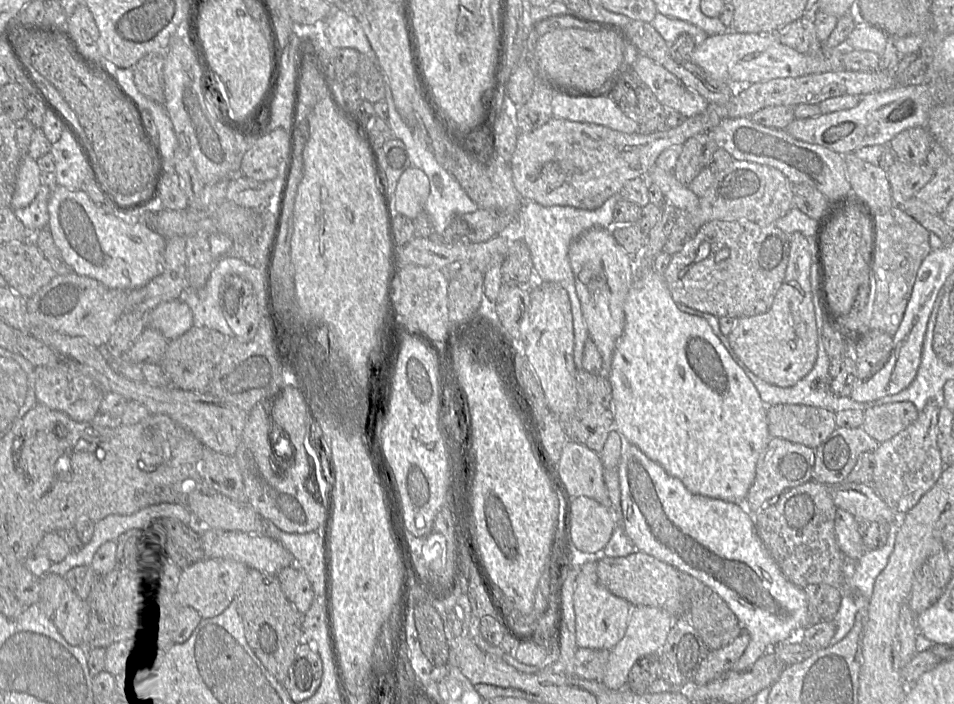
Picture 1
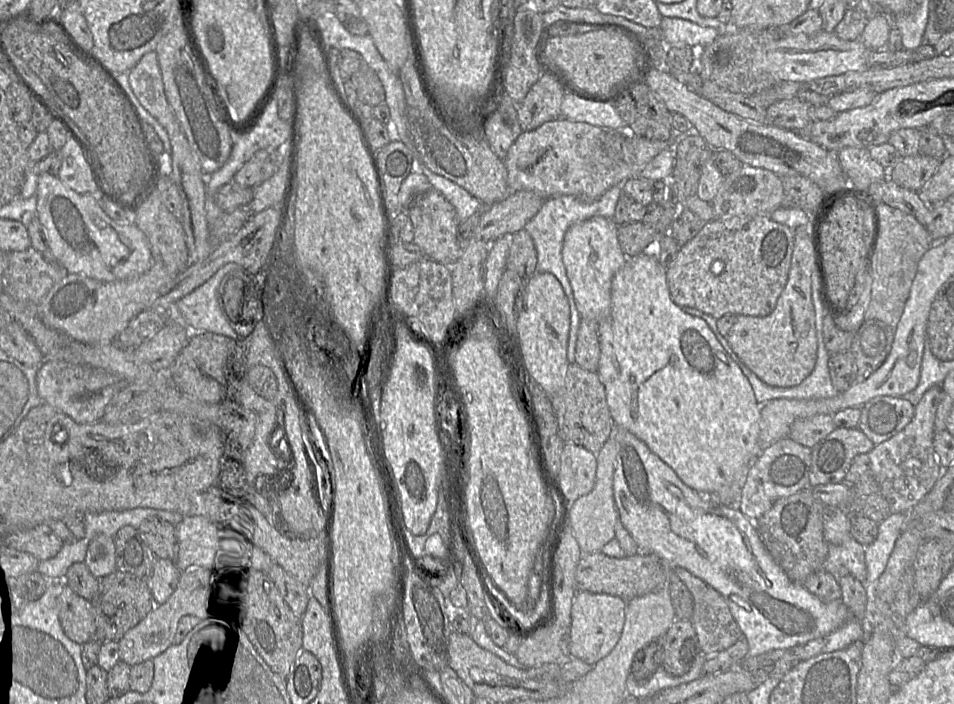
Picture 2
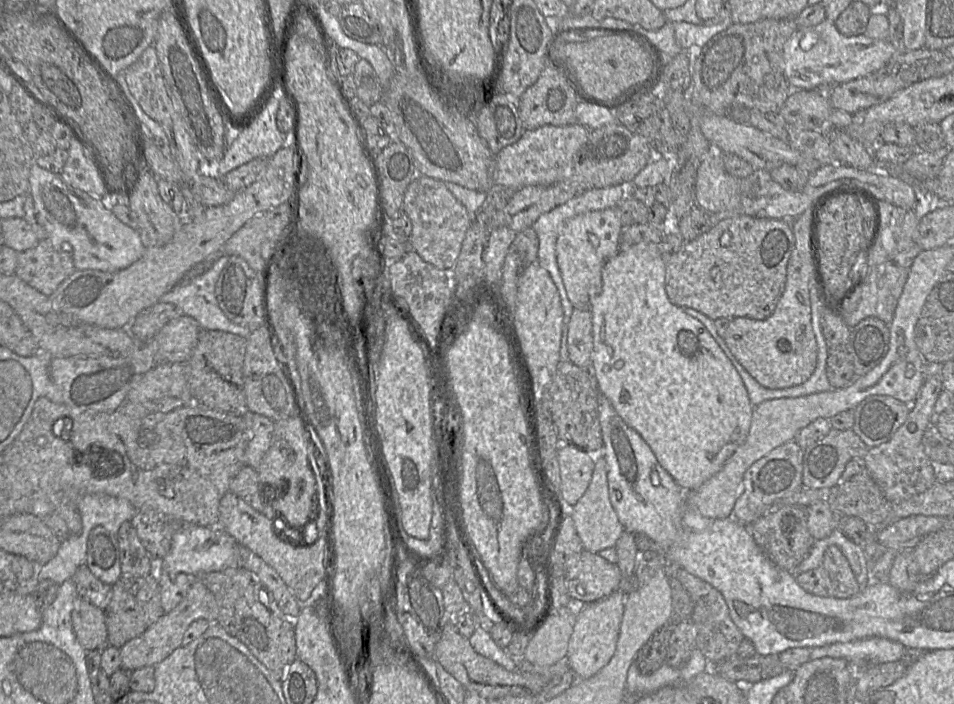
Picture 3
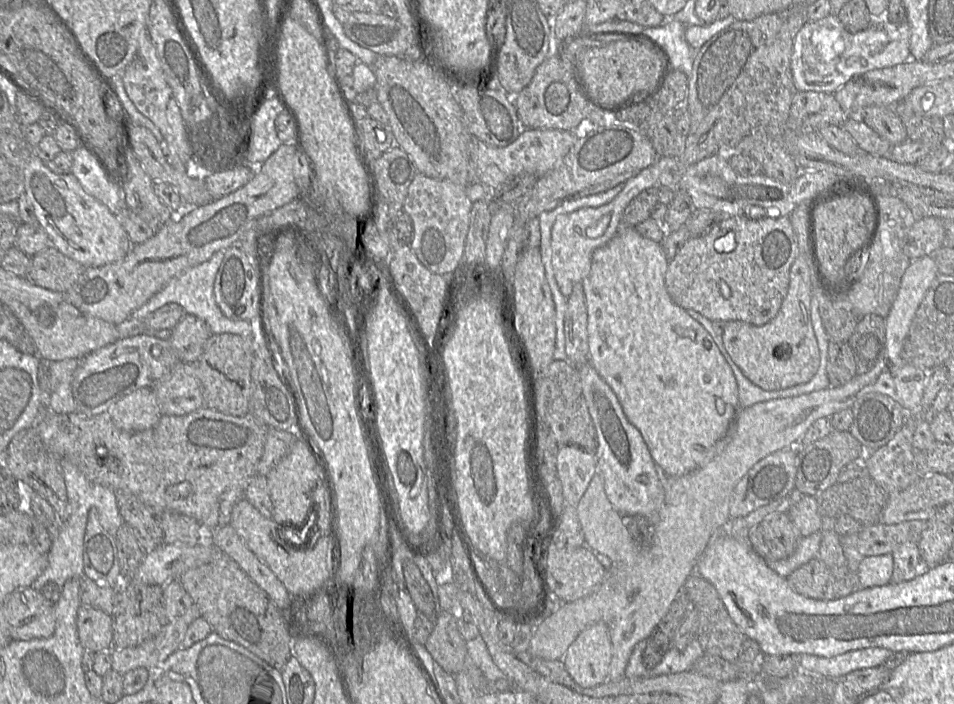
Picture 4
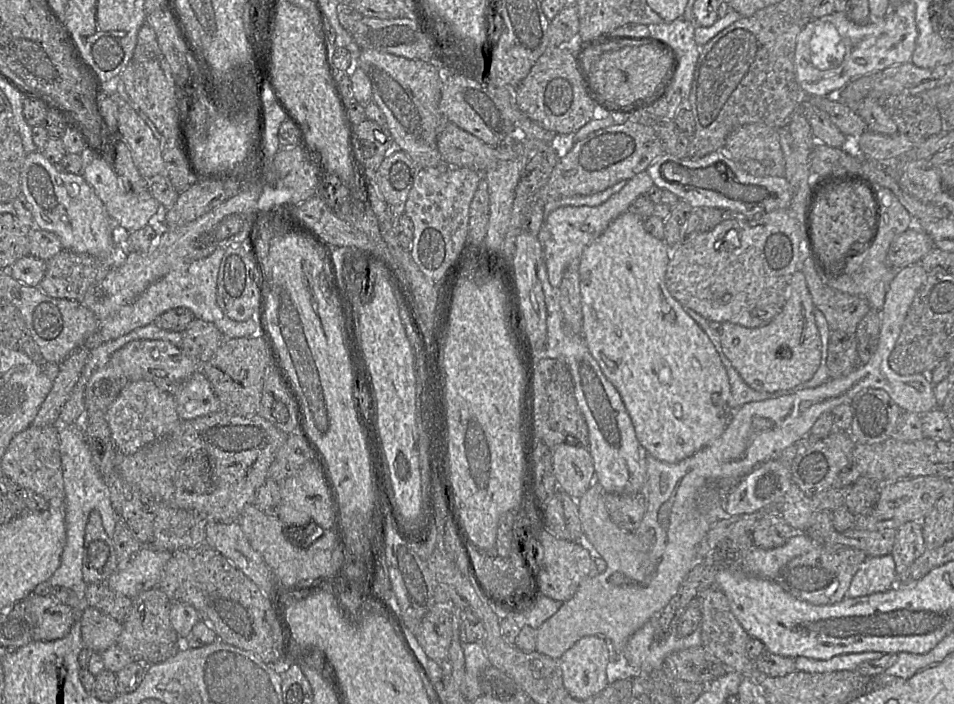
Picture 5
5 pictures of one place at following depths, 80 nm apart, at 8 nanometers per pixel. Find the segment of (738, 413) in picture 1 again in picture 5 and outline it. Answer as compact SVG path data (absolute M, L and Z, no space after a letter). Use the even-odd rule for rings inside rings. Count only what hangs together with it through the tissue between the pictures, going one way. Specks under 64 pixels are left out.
M626 211L613 220L608 227L584 249L580 257L578 273L583 315L582 336L591 355L599 364L603 374L620 394L640 445L648 454L662 462L677 463L692 456L717 440L723 434L736 409L733 409L729 404L731 389L728 374L714 345L700 326L671 296L666 287L665 274L670 261L670 253L670 247L668 247L663 240L653 237L644 229L643 219Z

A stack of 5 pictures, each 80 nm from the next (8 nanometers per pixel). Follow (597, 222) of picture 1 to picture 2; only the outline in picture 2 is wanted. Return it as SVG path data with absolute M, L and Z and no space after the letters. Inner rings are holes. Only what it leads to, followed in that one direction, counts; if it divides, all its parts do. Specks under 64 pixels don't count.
M615 185L609 188L605 193L603 193L598 199L594 201L583 201L573 195L550 197L545 199L538 213L524 226L524 230L526 230L531 236L536 249L536 272L546 272L553 274L560 282L569 302L570 330L567 346L567 360L569 364L576 363L575 350L581 316L577 310L573 290L567 277L564 263L562 261L563 238L567 229L577 222L584 221L596 216L612 219L614 217L617 202L621 195L621 185Z

